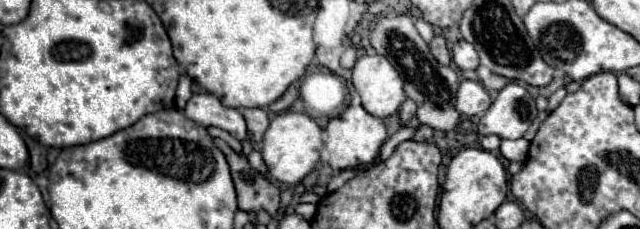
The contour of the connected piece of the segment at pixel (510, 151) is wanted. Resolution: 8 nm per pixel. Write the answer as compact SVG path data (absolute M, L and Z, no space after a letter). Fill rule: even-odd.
M504 139L500 151L508 161L524 161L528 157L528 145L530 143L526 139L514 139L514 141Z

